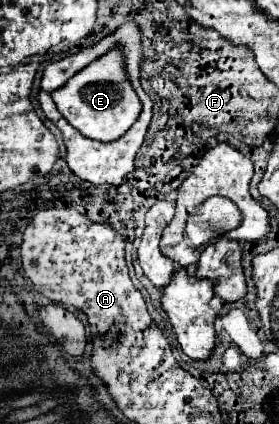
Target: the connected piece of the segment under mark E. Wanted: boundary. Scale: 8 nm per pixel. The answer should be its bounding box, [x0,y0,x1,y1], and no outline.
[51,49,139,141]

